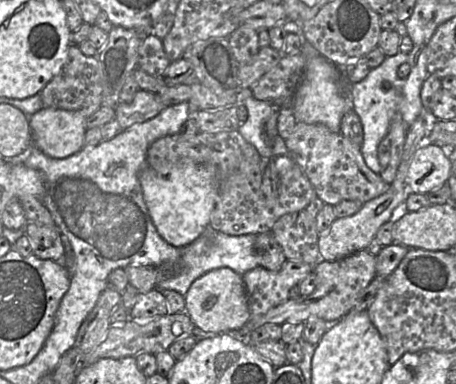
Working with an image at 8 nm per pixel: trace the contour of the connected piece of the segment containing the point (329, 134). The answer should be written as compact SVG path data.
M297 122L291 135L284 140L288 154L310 180L316 198L332 206L343 200L361 203L385 193L389 184L374 173L365 163L360 146L341 134L321 124Z

